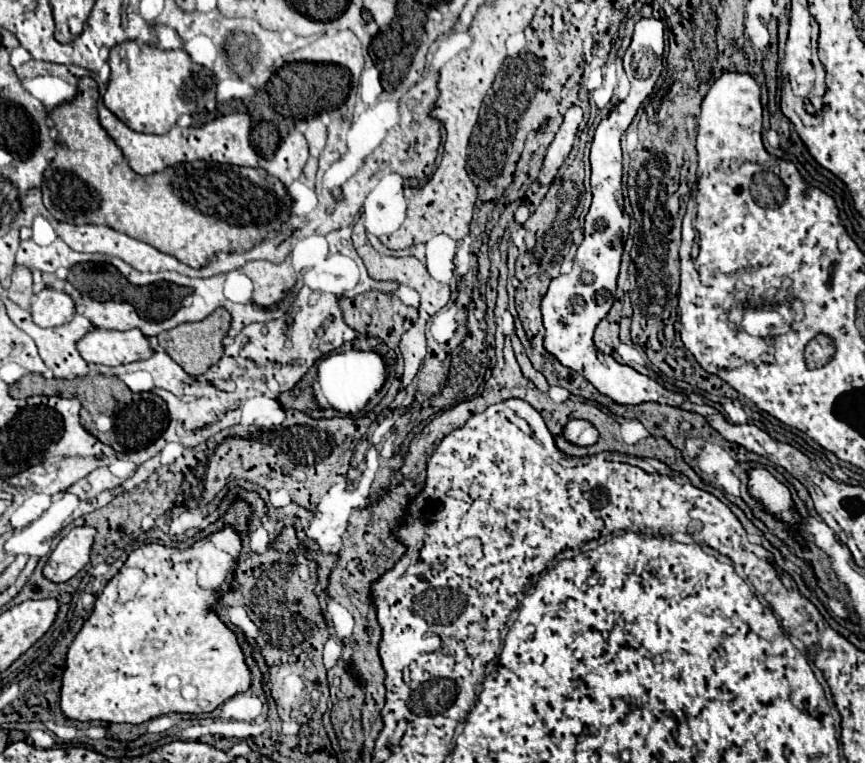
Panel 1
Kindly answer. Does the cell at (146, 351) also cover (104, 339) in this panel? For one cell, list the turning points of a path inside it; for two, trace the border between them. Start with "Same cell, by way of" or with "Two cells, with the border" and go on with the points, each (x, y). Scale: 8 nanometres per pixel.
Same cell, by way of (125, 344)

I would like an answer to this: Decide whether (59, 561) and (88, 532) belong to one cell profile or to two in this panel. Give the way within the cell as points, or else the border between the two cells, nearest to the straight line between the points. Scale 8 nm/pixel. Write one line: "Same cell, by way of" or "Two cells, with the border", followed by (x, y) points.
Same cell, by way of (76, 547)

